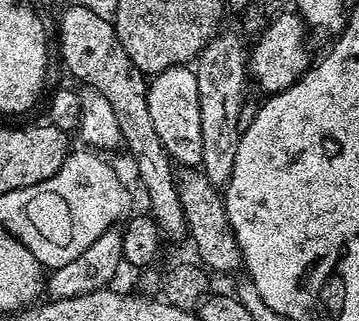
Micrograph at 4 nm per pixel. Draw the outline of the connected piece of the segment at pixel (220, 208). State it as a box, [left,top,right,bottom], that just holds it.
[178,169,244,272]

